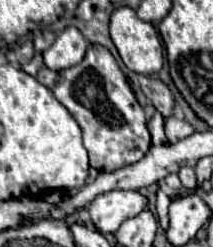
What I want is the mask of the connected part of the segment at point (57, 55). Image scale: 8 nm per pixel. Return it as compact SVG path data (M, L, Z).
M73 26L65 28L61 34L57 34L53 46L43 52L45 66L59 72L79 64L79 60L83 60L83 46L87 46L83 34Z

